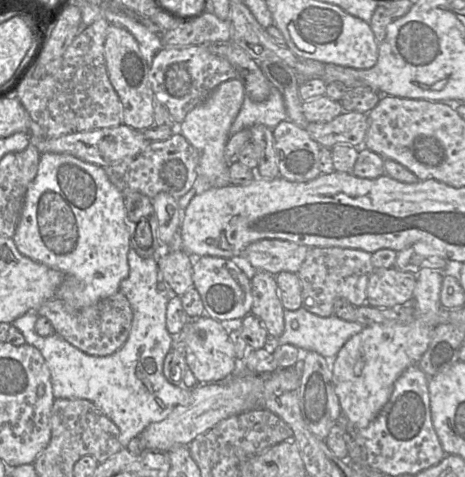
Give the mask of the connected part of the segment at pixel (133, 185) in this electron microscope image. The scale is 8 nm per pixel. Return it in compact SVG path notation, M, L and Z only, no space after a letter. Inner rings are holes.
M176 131L169 139L149 142L138 155L104 169L109 180L123 195L139 192L153 199L157 194L164 192L178 200L194 186L198 175L198 163L197 150Z

